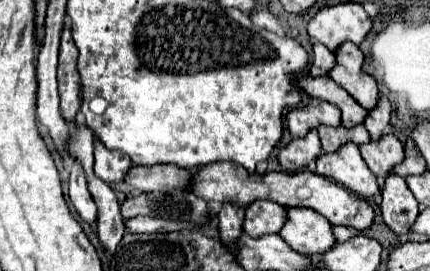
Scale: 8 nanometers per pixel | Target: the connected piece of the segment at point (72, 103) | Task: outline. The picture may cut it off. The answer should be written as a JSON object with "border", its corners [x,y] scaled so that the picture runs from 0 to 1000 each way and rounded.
{"border":[[[163,100],[144,114],[140,159],[140,232],[135,232],[135,336],[140,336],[140,410],[153,454],[172,454],[186,410],[186,277],[177,262],[181,181],[172,166]]]}

